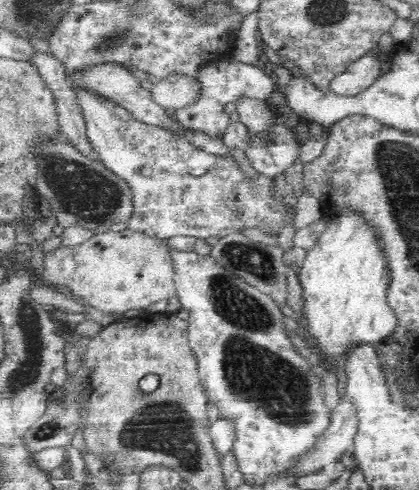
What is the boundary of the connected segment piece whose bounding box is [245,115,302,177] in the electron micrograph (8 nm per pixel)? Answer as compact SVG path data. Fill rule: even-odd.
M276 115L274 138L270 142L262 142L251 134L250 148L246 156L259 173L268 177L275 177L284 172L292 161L300 155L301 140L295 140L283 120ZM295 142L295 144L292 143Z

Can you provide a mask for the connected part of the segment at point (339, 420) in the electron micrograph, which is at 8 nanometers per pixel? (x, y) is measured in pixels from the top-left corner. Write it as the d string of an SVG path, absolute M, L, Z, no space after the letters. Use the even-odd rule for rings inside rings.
M346 393L341 401L338 399L338 404L333 409L330 428L320 438L316 450L300 458L298 466L292 471L300 474L314 473L323 466L338 461L348 450L353 449L358 426L358 407L348 399Z

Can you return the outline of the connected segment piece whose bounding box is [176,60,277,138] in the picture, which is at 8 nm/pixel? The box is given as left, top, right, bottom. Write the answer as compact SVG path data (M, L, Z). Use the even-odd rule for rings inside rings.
M222 62L222 64L204 65L196 74L196 79L202 83L200 100L197 104L176 111L178 123L185 129L205 134L210 138L221 138L229 125L228 114L223 107L230 102L238 104L242 98L260 100L267 103L268 98L277 90L274 80L258 65L241 62Z

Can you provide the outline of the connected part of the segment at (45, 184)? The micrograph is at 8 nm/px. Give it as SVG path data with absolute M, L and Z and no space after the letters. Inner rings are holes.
M56 133L53 137L38 135L33 142L32 154L38 166L34 190L37 196L49 200L51 212L58 224L64 228L84 226L93 231L100 225L112 226L129 221L134 212L132 187L101 160L90 159L61 133Z

